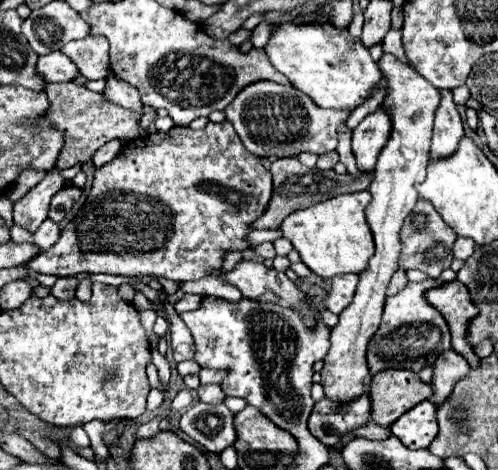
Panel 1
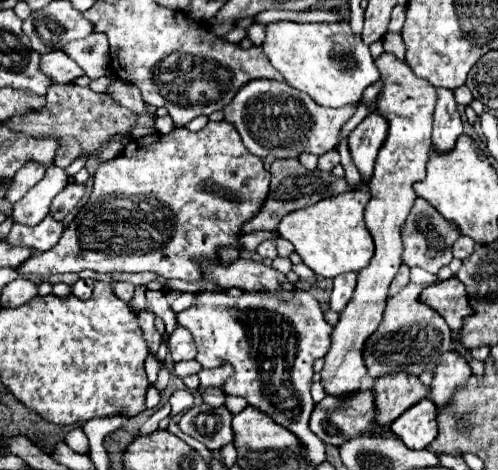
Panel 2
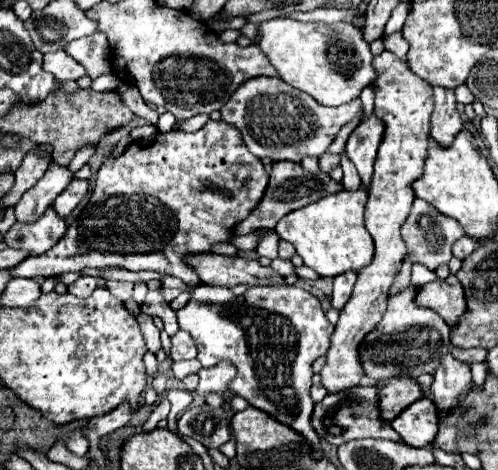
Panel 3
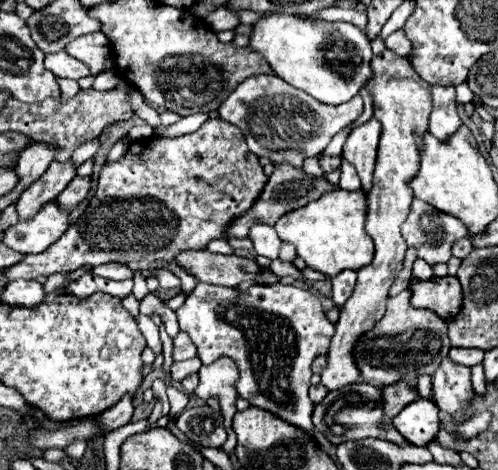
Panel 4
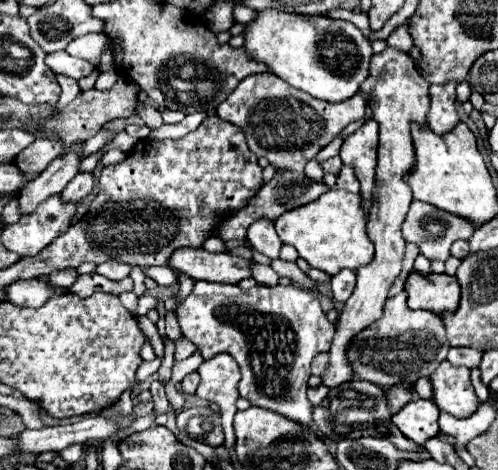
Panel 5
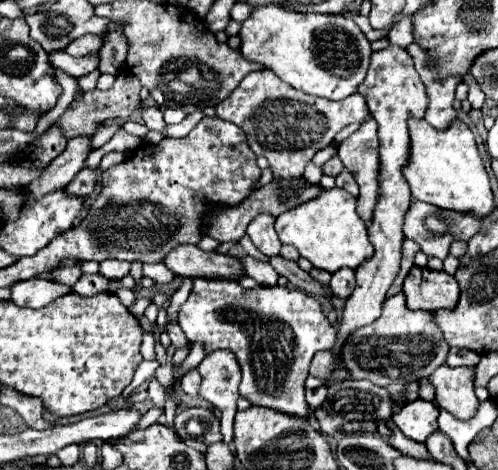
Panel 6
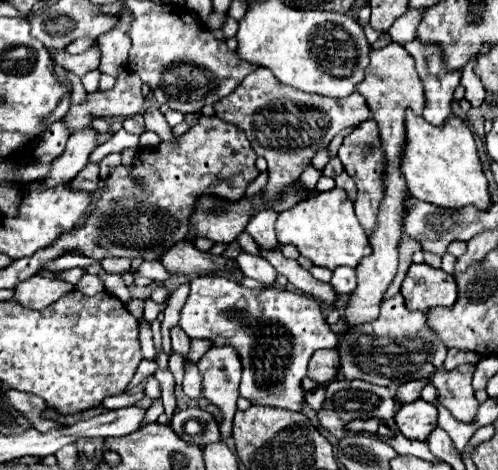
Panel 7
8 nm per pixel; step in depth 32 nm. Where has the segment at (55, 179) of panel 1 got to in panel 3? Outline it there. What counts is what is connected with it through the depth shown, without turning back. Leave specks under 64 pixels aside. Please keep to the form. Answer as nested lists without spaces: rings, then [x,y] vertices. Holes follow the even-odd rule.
[[[56,162],[50,164],[46,174],[22,194],[20,202],[14,206],[16,218],[20,222],[34,222],[44,210],[52,204],[52,200],[70,184],[74,178],[74,172],[70,172],[68,166],[60,166]]]

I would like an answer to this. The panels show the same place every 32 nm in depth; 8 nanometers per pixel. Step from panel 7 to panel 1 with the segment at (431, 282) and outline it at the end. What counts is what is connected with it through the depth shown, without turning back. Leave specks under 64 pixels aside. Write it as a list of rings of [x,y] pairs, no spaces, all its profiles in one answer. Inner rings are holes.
[[[458,280],[444,282],[442,286],[430,288],[430,292],[424,292],[424,298],[444,316],[444,320],[450,326],[452,332],[452,348],[462,354],[472,368],[480,368],[480,360],[474,356],[474,348],[466,344],[466,324],[470,318],[476,316],[476,308],[472,306],[472,300],[468,296],[468,288],[460,284]]]

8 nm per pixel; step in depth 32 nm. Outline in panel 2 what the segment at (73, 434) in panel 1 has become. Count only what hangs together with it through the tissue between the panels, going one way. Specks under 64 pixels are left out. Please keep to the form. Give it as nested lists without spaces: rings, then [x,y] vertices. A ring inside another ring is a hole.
[[[74,428],[74,430],[70,430],[68,434],[66,434],[66,440],[64,440],[74,452],[78,452],[78,454],[84,454],[86,450],[88,450],[88,438],[86,438],[86,434],[82,432],[82,428]]]

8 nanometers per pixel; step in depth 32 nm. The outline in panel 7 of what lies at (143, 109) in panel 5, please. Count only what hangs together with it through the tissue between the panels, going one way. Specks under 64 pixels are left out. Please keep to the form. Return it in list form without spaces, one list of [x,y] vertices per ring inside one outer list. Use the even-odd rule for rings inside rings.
[[[148,108],[148,110],[144,112],[144,124],[146,124],[146,130],[156,132],[162,142],[174,142],[174,140],[178,138],[178,136],[172,132],[172,128],[168,126],[164,114],[162,114],[158,108]]]

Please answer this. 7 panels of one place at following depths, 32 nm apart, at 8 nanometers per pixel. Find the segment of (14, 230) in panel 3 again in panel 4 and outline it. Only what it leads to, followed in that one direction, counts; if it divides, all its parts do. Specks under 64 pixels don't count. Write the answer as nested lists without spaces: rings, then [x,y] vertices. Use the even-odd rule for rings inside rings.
[[[56,200],[44,204],[32,220],[18,222],[4,232],[2,242],[20,254],[40,254],[56,242],[70,226],[70,212],[62,210]]]

